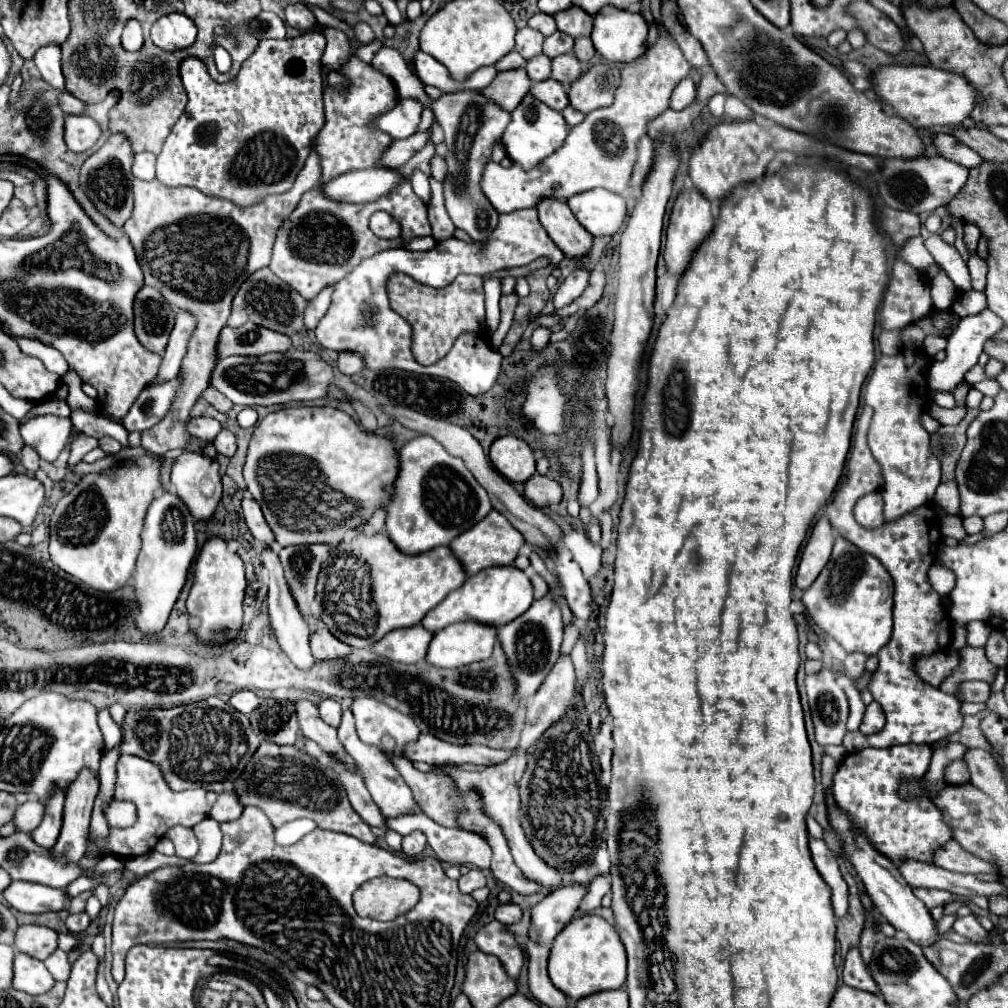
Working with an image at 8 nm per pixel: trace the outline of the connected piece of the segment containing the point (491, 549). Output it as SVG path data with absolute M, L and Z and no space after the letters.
M491 510L473 528L469 528L463 534L459 534L457 538L453 538L451 550L461 560L467 576L473 576L473 574L485 570L485 568L491 568L491 566L507 566L507 564L513 564L513 560L517 558L517 552L519 552L519 548L523 544L525 544L523 534L517 532L513 526L509 526L509 520L501 512Z

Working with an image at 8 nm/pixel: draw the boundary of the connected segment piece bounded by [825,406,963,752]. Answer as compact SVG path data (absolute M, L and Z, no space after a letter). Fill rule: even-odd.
M863 406L863 412L857 420L857 434L855 434L855 444L853 452L849 456L847 464L847 474L833 498L833 504L825 506L825 516L833 524L835 532L849 542L853 542L857 548L861 548L867 554L873 554L875 558L881 560L881 564L887 568L887 572L893 578L895 584L895 606L893 606L893 638L889 640L889 646L881 648L879 656L879 668L875 670L869 690L873 698L881 704L887 722L881 732L865 736L859 730L847 732L843 738L843 746L847 752L853 750L863 750L863 748L885 748L893 744L905 744L915 742L915 744L933 744L941 738L947 738L955 734L961 724L963 724L963 714L959 712L961 702L951 696L941 692L939 688L933 688L925 682L921 682L913 670L915 656L919 654L933 654L941 648L949 646L951 638L951 618L941 606L939 594L931 588L927 580L927 572L935 562L941 534L939 530L939 517L933 512L929 504L917 508L911 514L905 514L897 522L883 524L877 530L863 528L855 522L853 518L853 506L857 498L880 489L883 485L881 477L881 466L877 466L877 460L873 458L869 446L867 446L867 430L869 422L873 416L871 406Z

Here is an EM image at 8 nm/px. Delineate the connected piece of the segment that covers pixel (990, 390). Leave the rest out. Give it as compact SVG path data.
M985 380L985 382L977 382L977 384L973 384L973 388L977 388L981 394L985 394L985 396L997 396L997 392L1001 390L999 386L997 386L997 380Z

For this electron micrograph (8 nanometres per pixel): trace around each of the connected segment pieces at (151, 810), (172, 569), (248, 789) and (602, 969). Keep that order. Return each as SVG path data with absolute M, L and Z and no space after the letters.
M121 756L117 760L117 782L115 782L115 792L113 798L117 800L131 800L137 806L137 822L135 826L121 828L121 830L109 830L109 836L113 836L111 842L105 838L105 846L97 844L91 834L89 834L89 854L87 858L97 858L101 856L101 850L107 854L119 856L119 858L135 858L141 854L147 854L155 848L155 844L167 834L169 828L175 825L182 825L187 828L193 828L201 820L205 820L211 812L211 806L205 798L205 790L185 790L185 792L173 792L163 780L161 770L143 758L135 756Z
M163 490L147 508L143 532L141 532L141 552L137 558L137 576L135 576L135 592L139 602L137 626L145 634L157 634L167 624L173 604L177 602L181 588L185 584L187 568L197 554L195 526L193 514L189 508L177 498L175 492Z
M261 742L257 752L245 766L245 776L239 776L233 786L237 798L241 798L241 806L257 806L259 810L263 810L269 822L273 822L273 828L279 828L289 820L311 818L321 830L345 832L365 844L375 844L375 834L351 808L339 774L331 766L325 766L323 770L323 766L315 758L301 752L297 746L277 746L273 742Z
M587 914L569 922L553 940L549 956L549 978L573 1000L585 998L593 992L621 988L627 978L627 954L615 928L595 914Z

